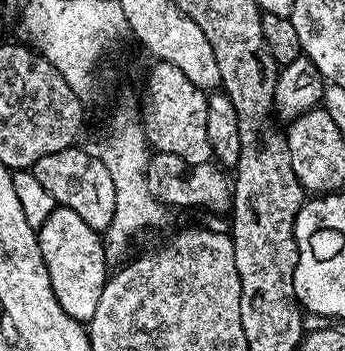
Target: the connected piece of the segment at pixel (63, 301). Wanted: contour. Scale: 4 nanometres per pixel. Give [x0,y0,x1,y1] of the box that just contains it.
[37,206,108,322]

